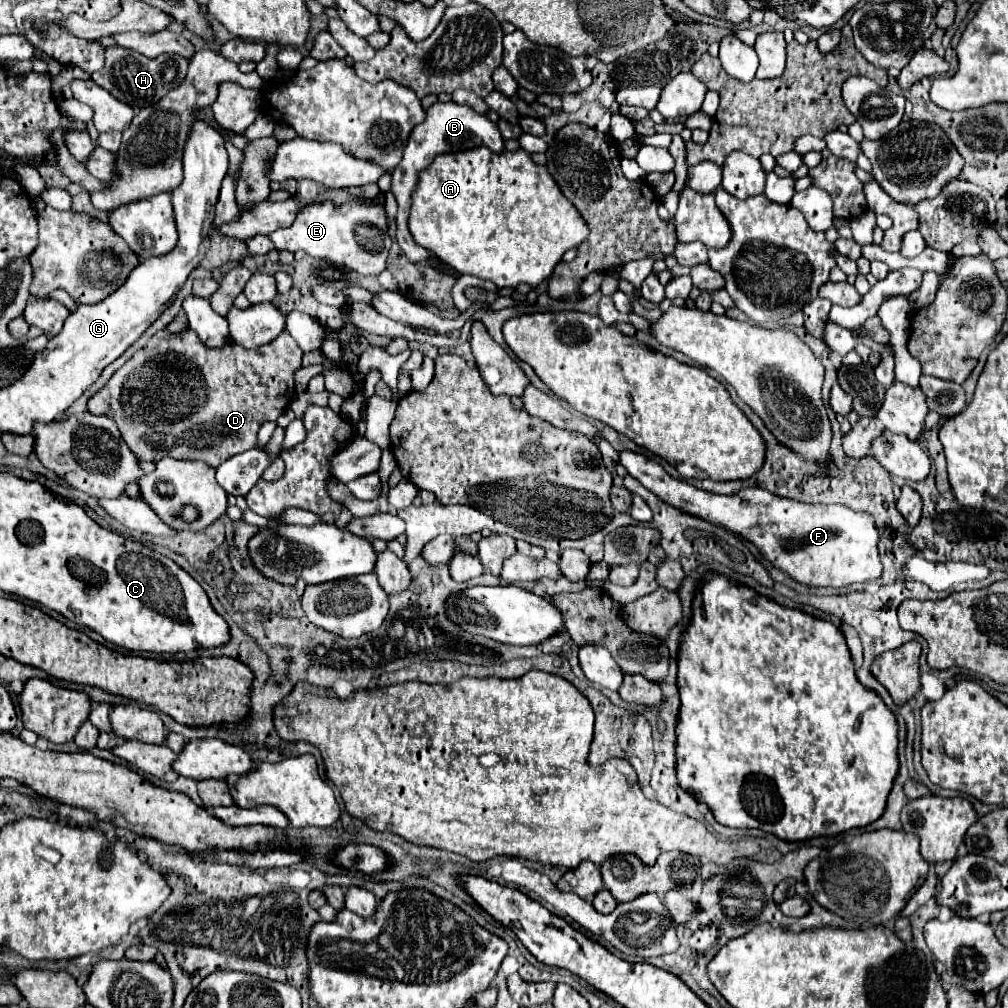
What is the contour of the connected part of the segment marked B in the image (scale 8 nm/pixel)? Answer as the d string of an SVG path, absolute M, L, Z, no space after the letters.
M452 100L450 102L436 102L434 106L430 106L426 120L410 132L408 144L404 148L404 158L392 172L392 194L396 196L396 202L398 202L398 216L396 216L398 232L396 232L396 238L398 238L402 252L412 262L420 262L420 260L428 258L428 250L422 248L420 244L416 244L410 230L408 230L408 214L410 214L410 206L412 206L412 192L418 186L418 172L422 172L426 166L430 166L432 158L436 158L438 154L460 152L460 150L468 150L468 148L476 148L476 146L486 146L492 152L502 152L504 150L504 138L498 134L498 126L494 122L490 122L486 116L476 114L472 108L460 106Z

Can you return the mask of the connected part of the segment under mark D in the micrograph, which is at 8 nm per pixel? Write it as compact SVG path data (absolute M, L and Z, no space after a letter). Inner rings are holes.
M160 330L88 400L88 412L114 418L122 440L138 460L158 462L164 456L172 456L178 460L202 460L216 468L234 454L256 446L260 426L266 420L276 420L290 404L294 372L300 366L302 350L286 332L266 346L246 350L234 342L224 348L208 348L192 330L174 336L168 330ZM198 386L206 388L204 400L192 406L182 404L182 392L190 394Z

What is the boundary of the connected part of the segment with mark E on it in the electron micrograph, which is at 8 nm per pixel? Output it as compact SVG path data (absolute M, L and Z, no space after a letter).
M352 200L346 204L320 202L302 206L296 214L296 220L288 228L280 228L270 234L270 240L278 250L304 250L314 258L332 260L342 264L364 276L378 276L386 270L386 260L390 252L390 236L388 236L388 218L382 204Z

